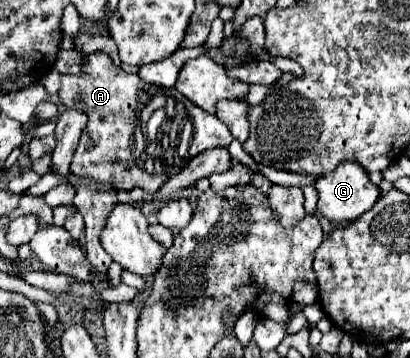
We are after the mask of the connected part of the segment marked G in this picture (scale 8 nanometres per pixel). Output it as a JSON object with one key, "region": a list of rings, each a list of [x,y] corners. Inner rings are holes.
{"region":[[[339,164],[339,168],[335,168],[333,172],[323,174],[317,182],[315,182],[315,190],[319,196],[317,202],[317,210],[335,224],[343,224],[343,222],[353,222],[357,220],[363,212],[371,210],[371,206],[377,202],[379,198],[379,190],[375,184],[371,184],[369,174],[363,172],[363,168],[359,168],[359,164]]]}

